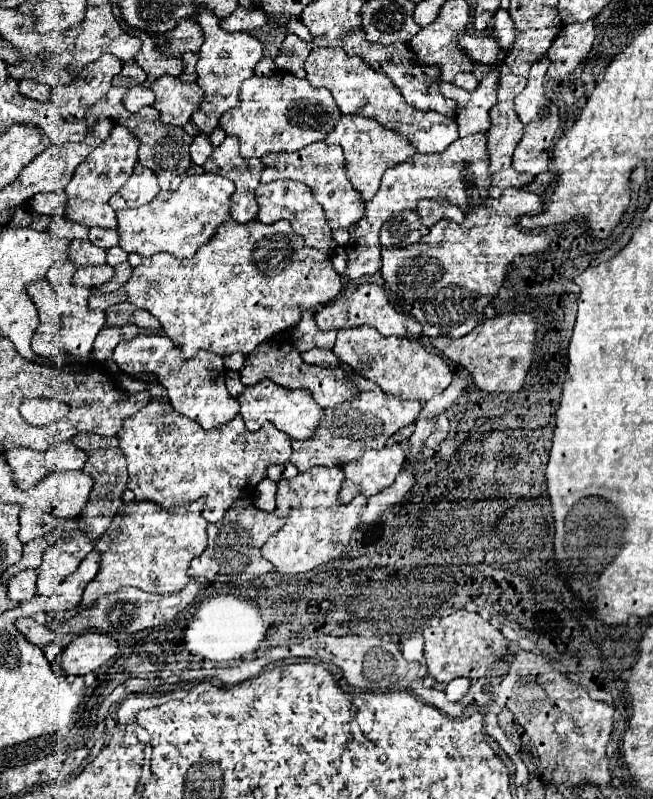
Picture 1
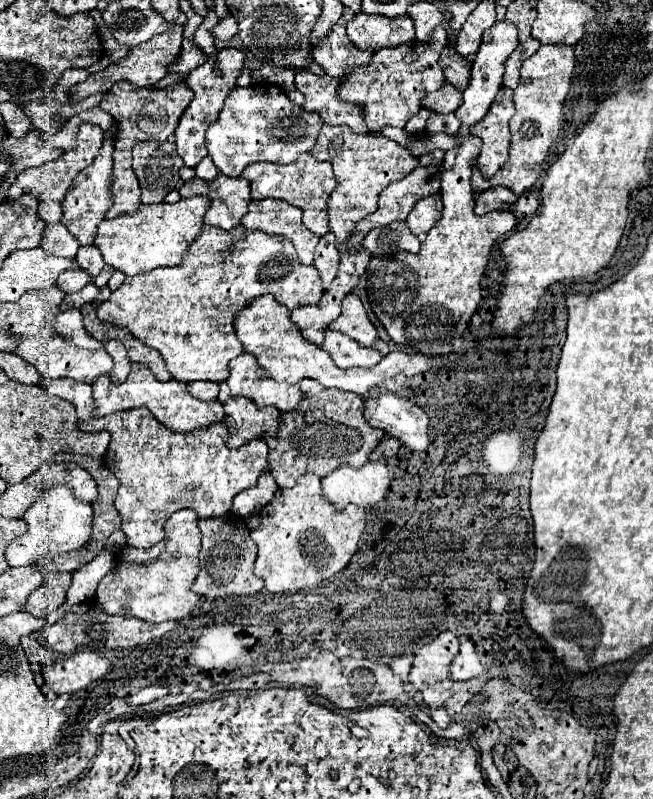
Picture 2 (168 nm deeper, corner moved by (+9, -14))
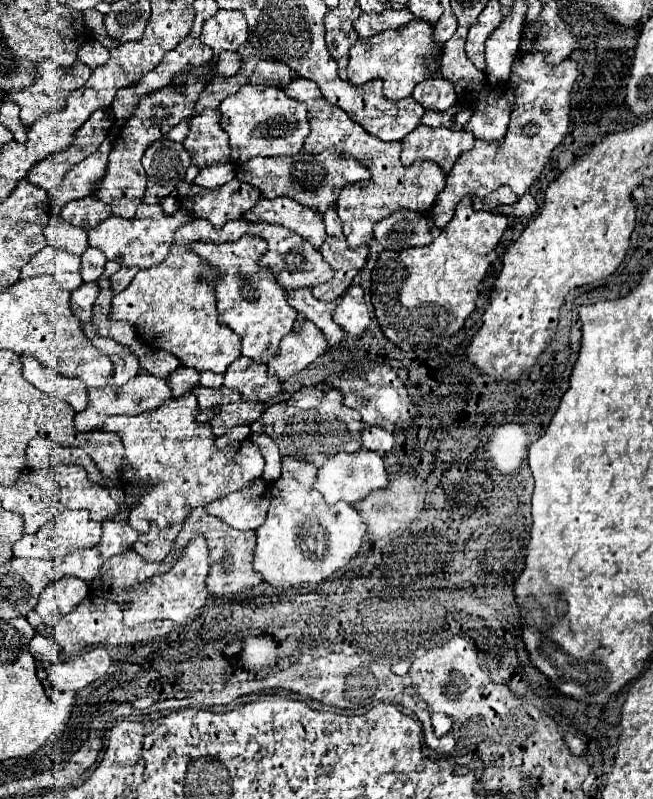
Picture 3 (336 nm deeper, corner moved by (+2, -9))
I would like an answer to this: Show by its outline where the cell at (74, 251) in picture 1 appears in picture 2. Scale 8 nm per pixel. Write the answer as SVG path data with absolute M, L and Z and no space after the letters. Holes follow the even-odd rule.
M69 268L65 270L59 278L57 278L57 286L65 292L65 294L71 294L71 292L79 292L85 284L89 284L91 278L85 276L85 272L81 272L81 268Z

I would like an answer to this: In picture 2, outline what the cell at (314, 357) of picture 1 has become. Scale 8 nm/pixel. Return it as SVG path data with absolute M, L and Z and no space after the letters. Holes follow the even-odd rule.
M301 380L299 386L303 398L297 408L281 414L279 434L261 436L269 446L269 472L281 488L291 488L297 482L297 476L305 472L313 472L323 478L343 462L359 468L367 462L367 456L377 446L377 440L385 436L377 428L369 428L365 418L361 418L361 396L335 388L321 388L315 380Z

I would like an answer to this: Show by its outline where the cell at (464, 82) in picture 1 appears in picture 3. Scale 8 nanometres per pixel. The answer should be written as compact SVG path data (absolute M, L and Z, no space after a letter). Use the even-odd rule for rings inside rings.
M432 77L432 79L420 81L414 87L412 97L424 109L436 109L436 111L446 111L456 103L456 91L454 91L452 83L448 83L442 77Z

